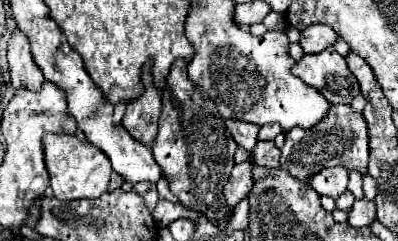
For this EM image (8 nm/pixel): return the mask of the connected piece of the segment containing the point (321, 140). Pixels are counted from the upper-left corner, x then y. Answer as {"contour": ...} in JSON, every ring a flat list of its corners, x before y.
{"contour":[[333,105,333,111,329,113,331,115,325,117,325,121,321,121,319,127,313,127,309,131,303,131,301,127,293,127,293,131,285,133,285,145,281,149,281,169,285,169,301,183,307,183,315,173,337,165,343,165,347,169,355,167,361,171,361,175,367,173,369,137,367,137,365,119,353,113,351,107]]}

